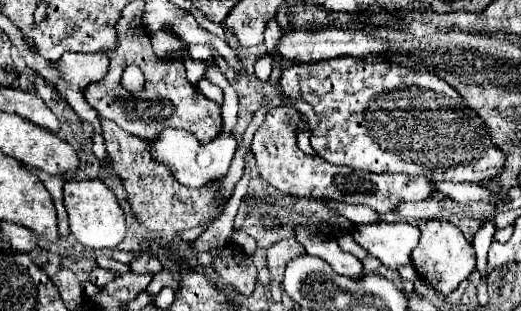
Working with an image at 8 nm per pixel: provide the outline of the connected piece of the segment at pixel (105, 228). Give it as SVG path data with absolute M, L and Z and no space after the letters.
M80 180L80 182L66 182L64 184L64 204L70 218L70 230L76 240L94 250L102 248L118 248L118 244L126 236L126 222L124 212L114 196L114 192L102 180Z

